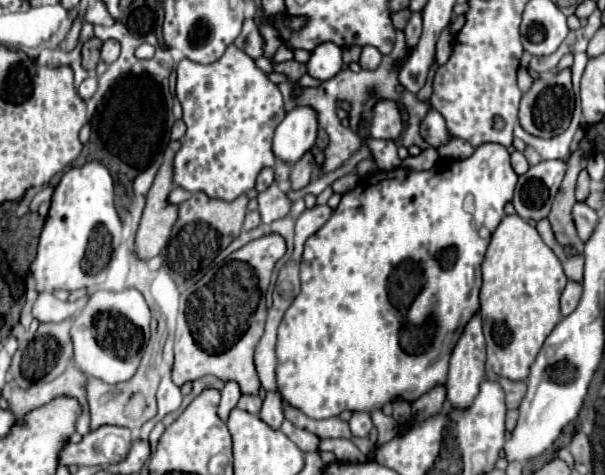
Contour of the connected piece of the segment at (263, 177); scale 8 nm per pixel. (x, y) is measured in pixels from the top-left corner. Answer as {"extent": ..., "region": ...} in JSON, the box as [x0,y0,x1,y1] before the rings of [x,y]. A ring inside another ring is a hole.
{"extent":[256,168,274,192],"region":[[[264,168],[260,174],[258,174],[258,182],[256,182],[256,190],[258,192],[264,192],[268,190],[268,186],[274,182],[274,168]]]}

